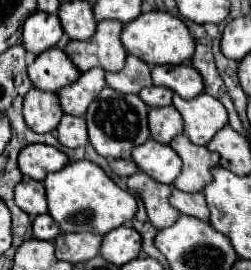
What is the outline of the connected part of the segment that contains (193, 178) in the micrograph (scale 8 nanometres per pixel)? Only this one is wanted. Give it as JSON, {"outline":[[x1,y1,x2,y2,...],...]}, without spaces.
{"outline":[[177,135,169,147,181,157,183,171,175,181,175,187,185,193,199,193,211,183,211,169,219,165,219,155,207,147,191,143,185,135]]}

